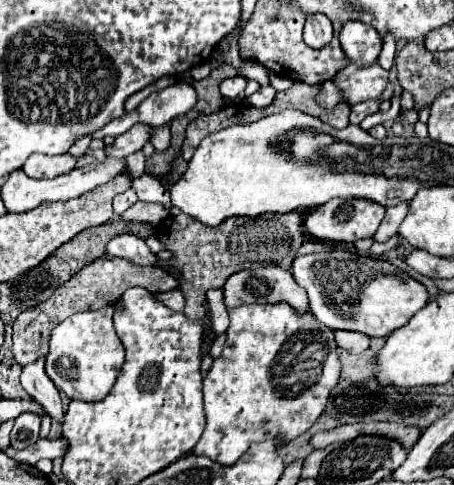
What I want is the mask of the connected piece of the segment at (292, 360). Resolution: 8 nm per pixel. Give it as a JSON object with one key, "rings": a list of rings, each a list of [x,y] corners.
{"rings":[[[287,303],[243,305],[229,309],[229,319],[231,325],[227,329],[223,353],[213,361],[203,379],[203,411],[207,425],[193,449],[195,455],[205,455],[219,465],[233,465],[253,443],[273,439],[275,447],[281,449],[303,435],[323,413],[341,371],[333,331],[323,327],[311,313],[299,317]]]}

